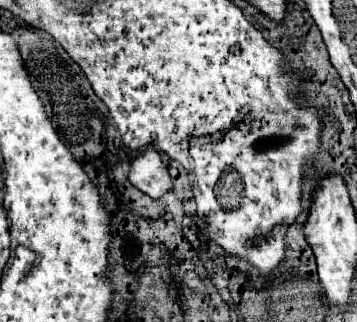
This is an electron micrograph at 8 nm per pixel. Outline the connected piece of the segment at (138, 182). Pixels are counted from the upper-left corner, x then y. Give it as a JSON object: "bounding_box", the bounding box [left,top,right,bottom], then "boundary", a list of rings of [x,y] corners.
{"bounding_box":[128,146,172,200],"boundary":[[[148,146],[140,152],[128,170],[128,180],[134,188],[158,200],[166,192],[172,190],[172,178],[168,174],[168,166],[164,164],[160,152],[154,146]]]}

